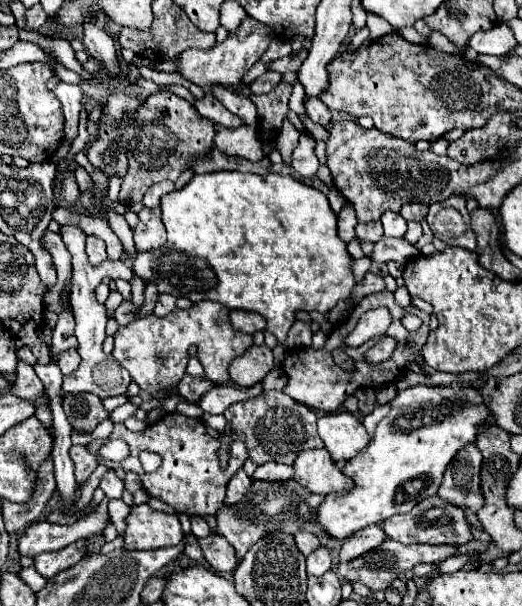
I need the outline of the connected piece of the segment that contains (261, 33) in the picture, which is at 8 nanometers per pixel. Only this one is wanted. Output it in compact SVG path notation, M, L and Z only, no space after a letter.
M244 18L240 22L240 26L228 34L228 38L224 42L218 42L214 48L206 48L206 50L198 50L198 48L190 48L186 52L182 52L182 56L176 58L178 62L178 72L190 80L196 86L214 86L214 84L222 84L226 88L236 88L242 80L242 76L262 58L262 54L266 52L268 44L272 42L272 28L268 28L266 24L254 20L254 18Z

